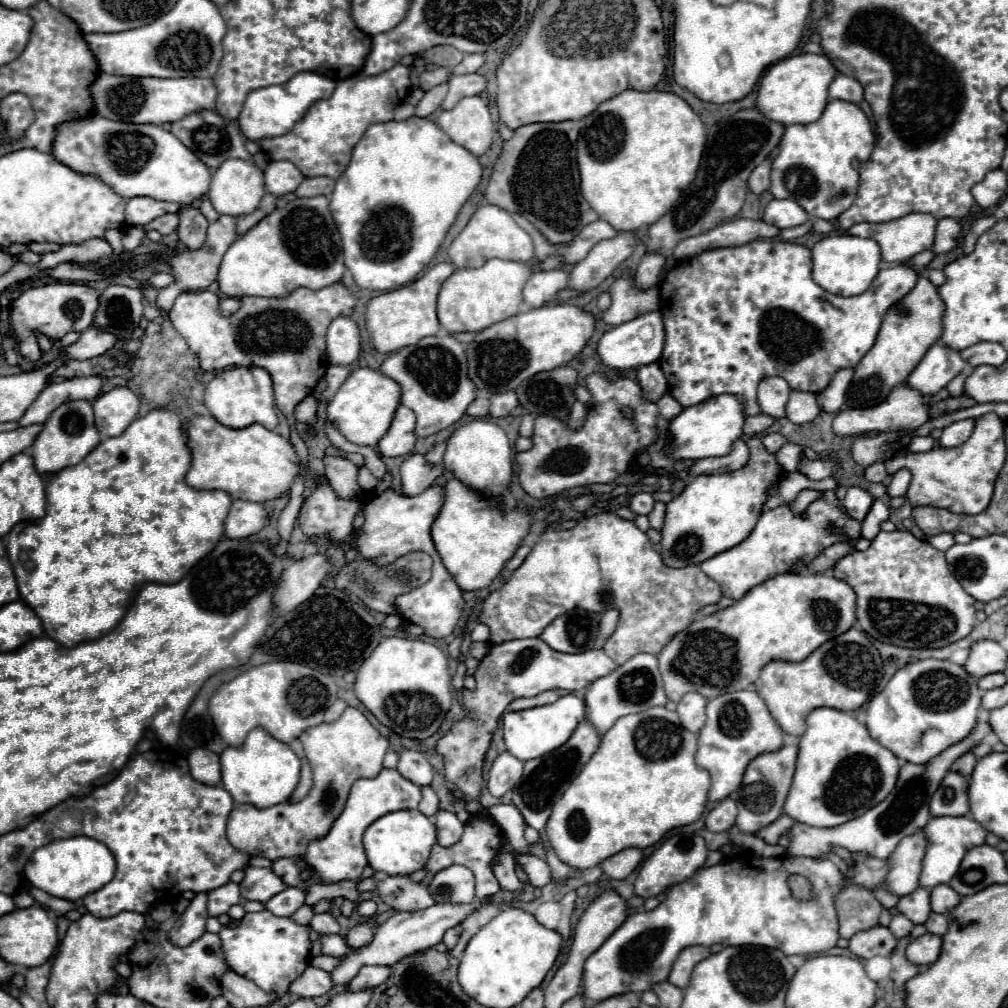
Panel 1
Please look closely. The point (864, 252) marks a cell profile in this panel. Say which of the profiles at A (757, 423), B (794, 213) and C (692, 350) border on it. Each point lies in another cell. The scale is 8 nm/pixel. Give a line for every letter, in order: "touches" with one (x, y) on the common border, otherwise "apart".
A: apart
B: apart
C: touches (832, 292)

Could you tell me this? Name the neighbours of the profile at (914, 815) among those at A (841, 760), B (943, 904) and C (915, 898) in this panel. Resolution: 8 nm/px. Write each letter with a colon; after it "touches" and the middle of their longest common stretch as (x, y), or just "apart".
A: touches (848, 820)
B: apart
C: apart

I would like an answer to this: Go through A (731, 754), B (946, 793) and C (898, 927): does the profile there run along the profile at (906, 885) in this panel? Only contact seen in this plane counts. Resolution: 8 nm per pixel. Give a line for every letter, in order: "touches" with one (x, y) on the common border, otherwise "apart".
A: apart
B: apart
C: apart

